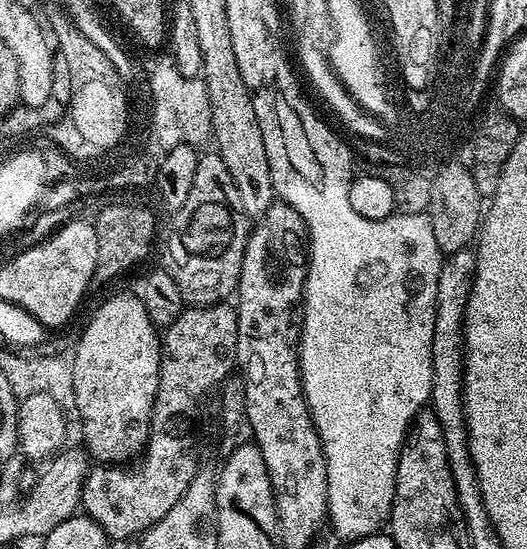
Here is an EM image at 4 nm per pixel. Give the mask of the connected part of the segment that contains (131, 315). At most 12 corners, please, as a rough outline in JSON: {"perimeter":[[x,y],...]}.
{"perimeter":[[133,292],[75,352],[88,456],[140,458],[163,352]]}

